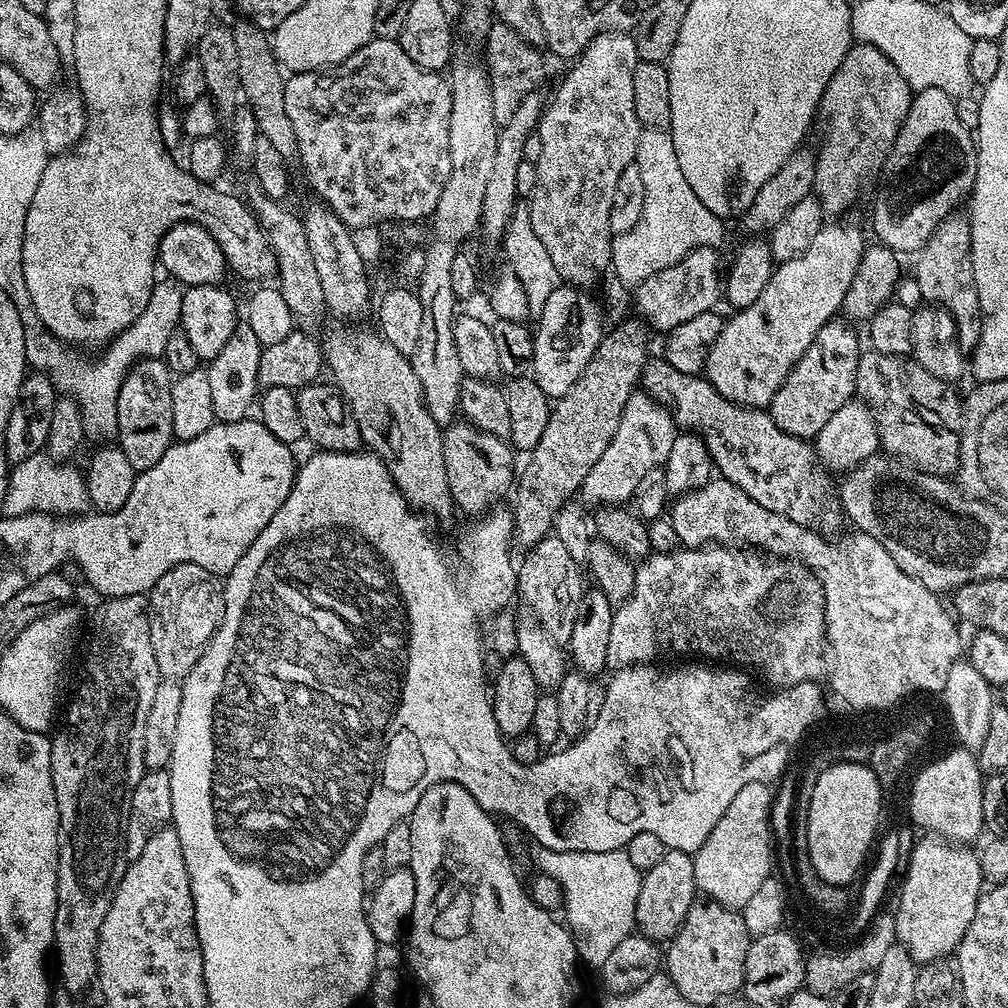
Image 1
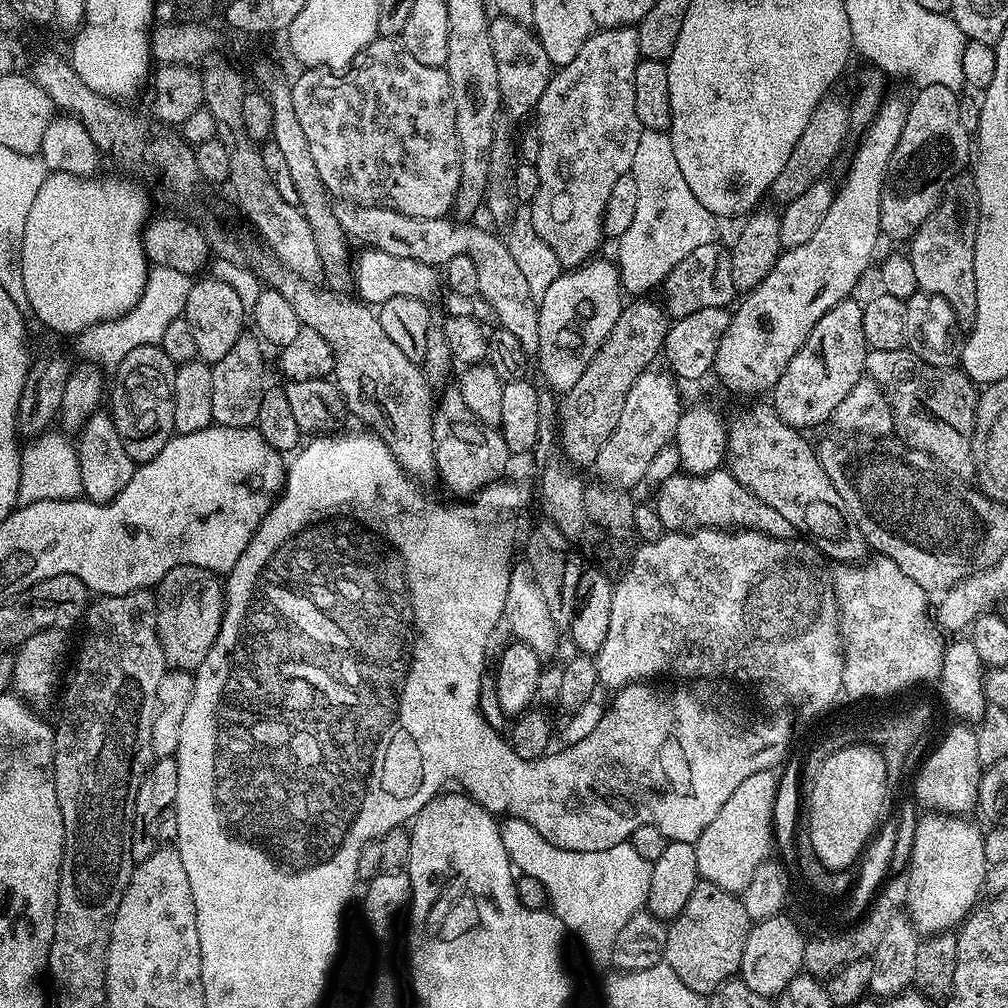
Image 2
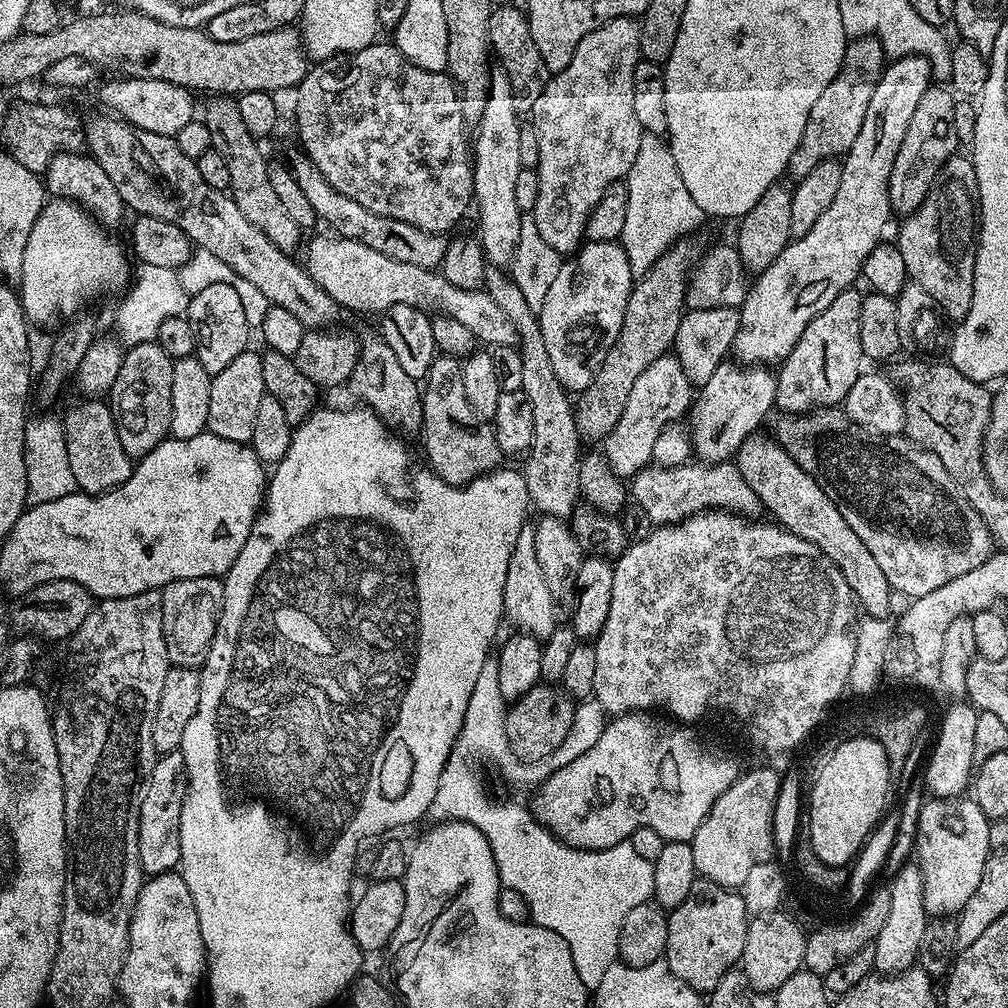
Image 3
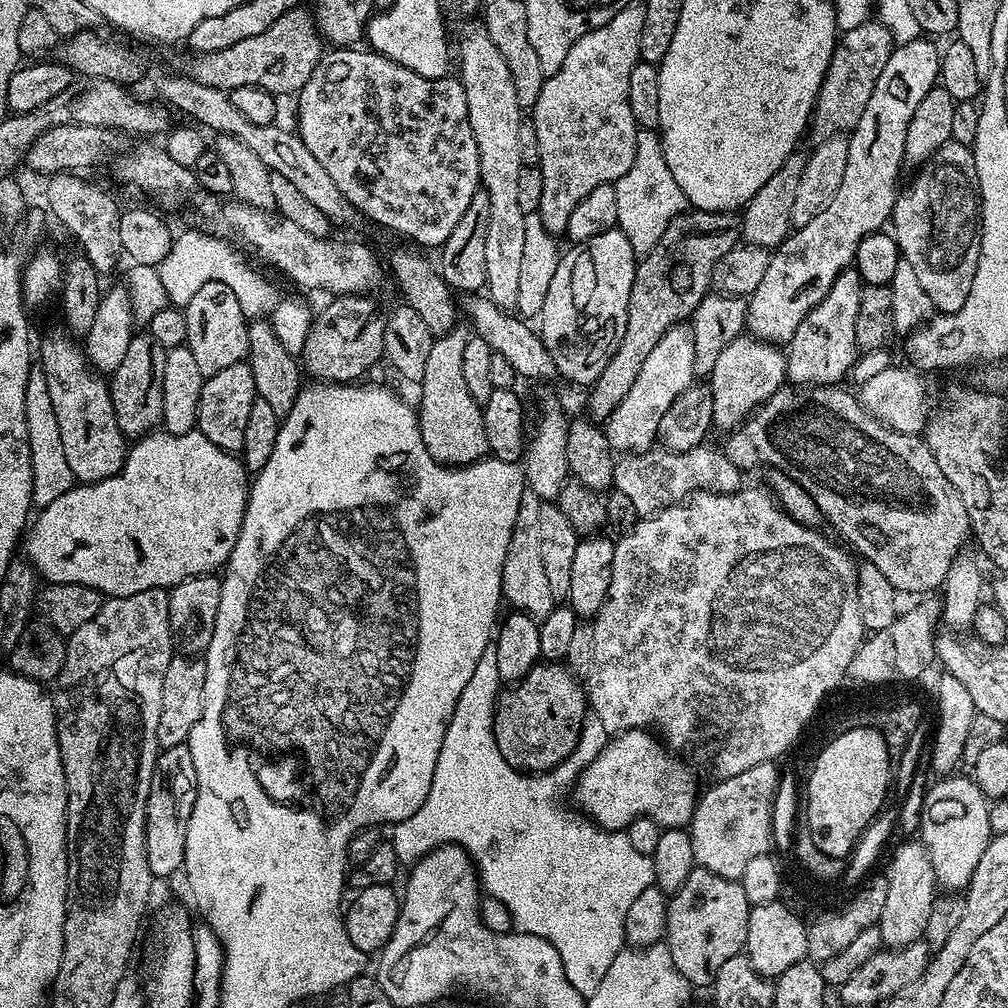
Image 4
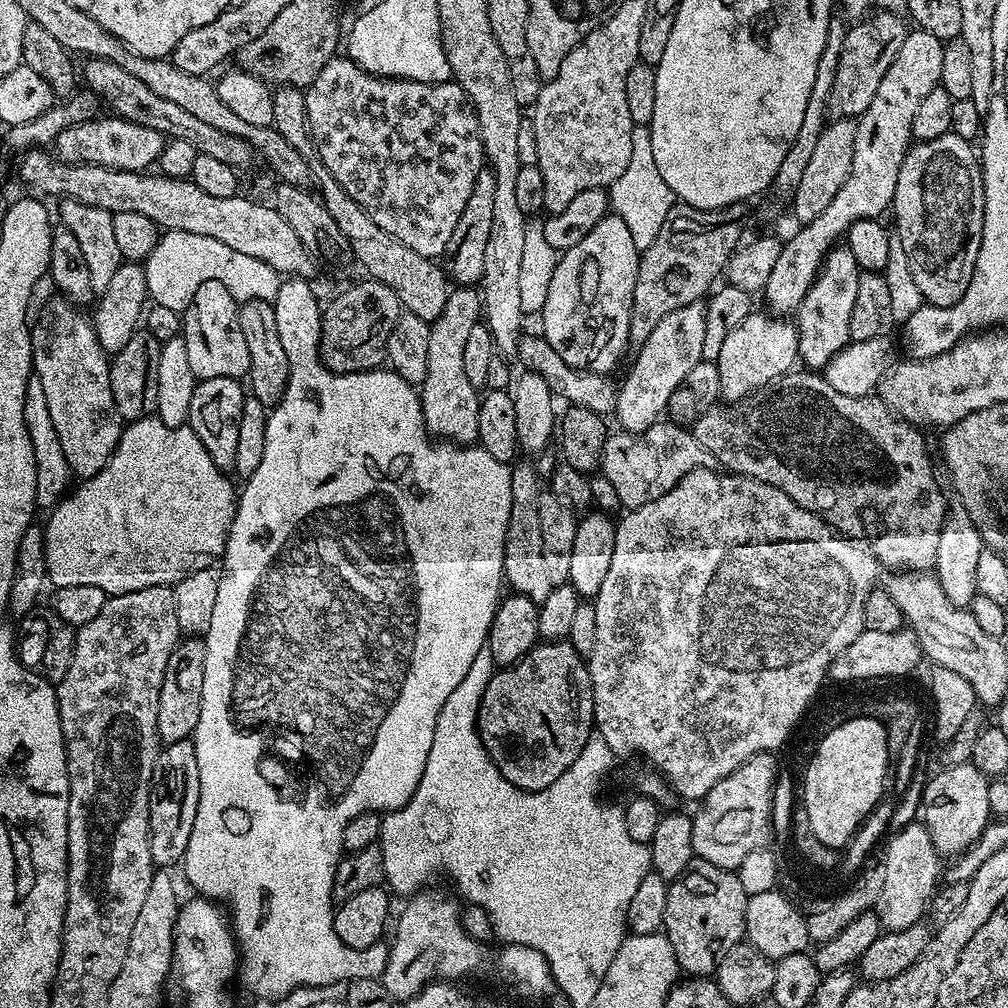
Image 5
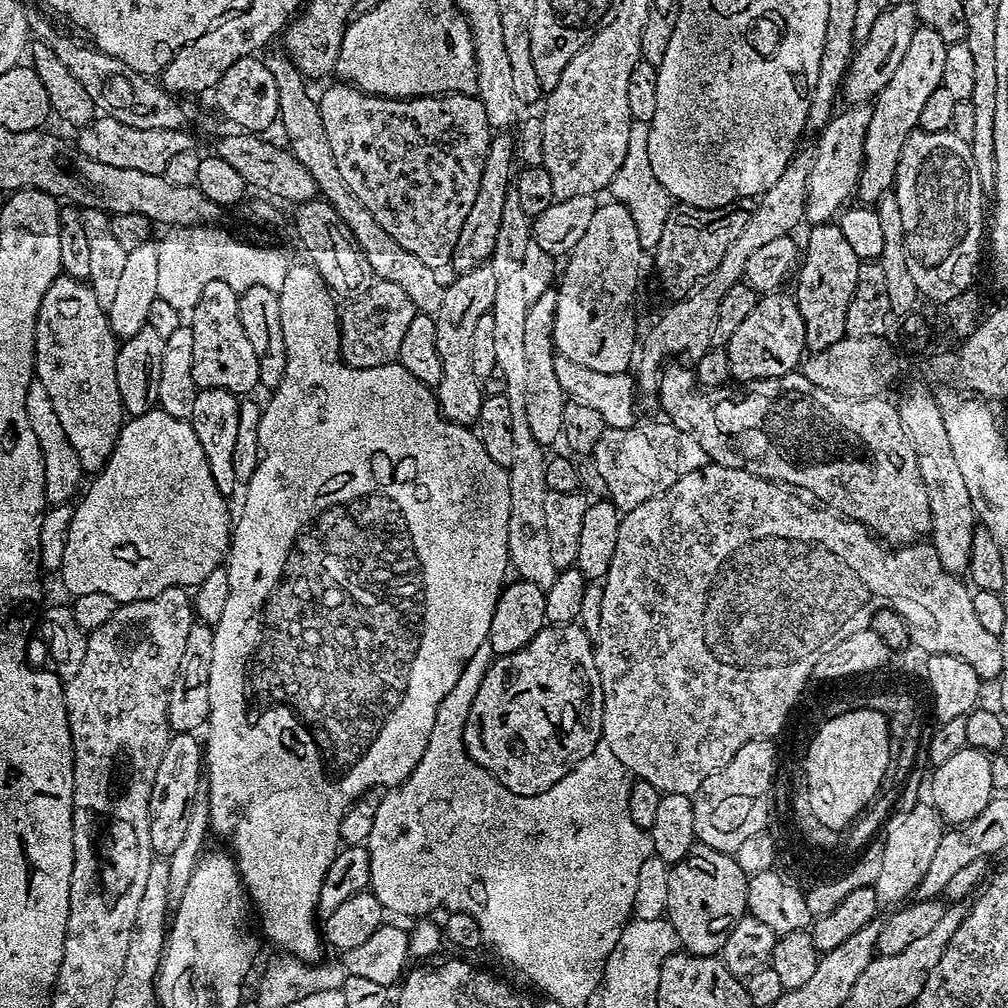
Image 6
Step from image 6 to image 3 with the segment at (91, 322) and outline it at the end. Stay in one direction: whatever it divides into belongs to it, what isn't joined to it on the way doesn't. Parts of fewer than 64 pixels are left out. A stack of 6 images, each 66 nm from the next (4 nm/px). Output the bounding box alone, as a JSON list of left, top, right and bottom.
[62,398,134,496]

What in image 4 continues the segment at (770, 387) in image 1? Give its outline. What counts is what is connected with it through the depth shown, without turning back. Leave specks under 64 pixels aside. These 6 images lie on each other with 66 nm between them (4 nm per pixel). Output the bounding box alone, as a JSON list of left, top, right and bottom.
[746,38,941,346]

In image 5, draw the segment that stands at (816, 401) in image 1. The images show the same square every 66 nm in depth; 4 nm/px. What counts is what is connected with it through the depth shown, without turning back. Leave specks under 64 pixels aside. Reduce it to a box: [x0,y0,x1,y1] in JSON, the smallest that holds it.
[794,246,861,370]

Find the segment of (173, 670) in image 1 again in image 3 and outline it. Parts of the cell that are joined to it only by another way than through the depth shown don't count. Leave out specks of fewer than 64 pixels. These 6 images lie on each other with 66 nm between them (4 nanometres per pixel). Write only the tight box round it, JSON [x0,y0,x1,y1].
[162,578,224,669]

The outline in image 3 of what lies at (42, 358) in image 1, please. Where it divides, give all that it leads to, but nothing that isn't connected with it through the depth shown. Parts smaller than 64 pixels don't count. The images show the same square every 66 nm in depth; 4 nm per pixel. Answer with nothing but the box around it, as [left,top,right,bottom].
[112,262,190,348]

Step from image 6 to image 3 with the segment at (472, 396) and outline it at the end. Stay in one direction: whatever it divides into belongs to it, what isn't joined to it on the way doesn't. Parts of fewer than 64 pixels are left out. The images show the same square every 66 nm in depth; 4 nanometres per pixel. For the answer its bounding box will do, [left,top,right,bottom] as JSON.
[419,354,502,484]

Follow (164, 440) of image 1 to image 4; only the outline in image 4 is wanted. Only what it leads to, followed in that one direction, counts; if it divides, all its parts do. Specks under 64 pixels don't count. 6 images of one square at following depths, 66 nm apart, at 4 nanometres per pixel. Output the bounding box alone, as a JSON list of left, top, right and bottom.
[110,334,165,438]

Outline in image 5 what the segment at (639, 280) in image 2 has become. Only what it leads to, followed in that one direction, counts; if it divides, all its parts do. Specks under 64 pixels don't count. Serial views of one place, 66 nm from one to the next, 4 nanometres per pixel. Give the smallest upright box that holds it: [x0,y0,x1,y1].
[610,126,676,250]

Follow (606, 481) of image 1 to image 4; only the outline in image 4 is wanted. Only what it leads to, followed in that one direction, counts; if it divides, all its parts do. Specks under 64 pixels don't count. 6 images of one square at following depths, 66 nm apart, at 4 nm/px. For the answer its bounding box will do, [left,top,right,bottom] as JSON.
[603,322,696,454]

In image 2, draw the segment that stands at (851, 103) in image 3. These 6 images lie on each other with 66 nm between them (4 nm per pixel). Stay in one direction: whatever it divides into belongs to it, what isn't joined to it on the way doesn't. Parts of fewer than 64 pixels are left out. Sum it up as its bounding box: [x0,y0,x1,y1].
[769,94,851,204]

